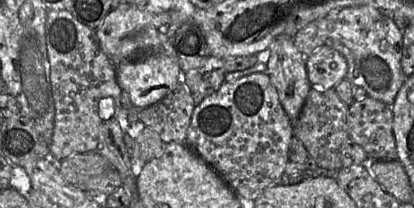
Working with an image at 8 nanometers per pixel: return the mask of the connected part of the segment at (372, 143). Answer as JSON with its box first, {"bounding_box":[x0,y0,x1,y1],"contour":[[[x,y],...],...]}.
{"bounding_box":[347,96,397,160],"contour":[[[369,96],[354,101],[347,112],[348,135],[351,141],[360,145],[371,160],[397,160],[396,141],[393,132],[392,106]]]}

